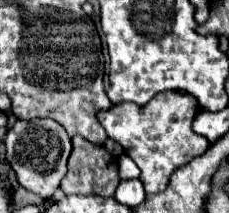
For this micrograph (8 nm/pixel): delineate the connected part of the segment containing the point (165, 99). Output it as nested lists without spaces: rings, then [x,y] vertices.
[[[162,92],[154,96],[146,106],[120,102],[112,108],[98,114],[100,124],[104,126],[108,138],[116,140],[126,154],[140,168],[140,180],[148,194],[166,190],[172,172],[192,158],[204,154],[210,146],[206,138],[200,138],[192,132],[192,120],[198,114],[198,104],[190,94],[184,92]]]

